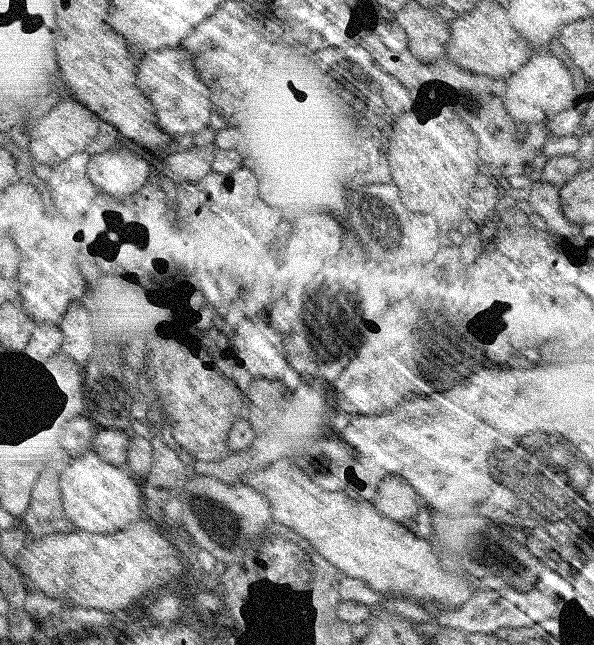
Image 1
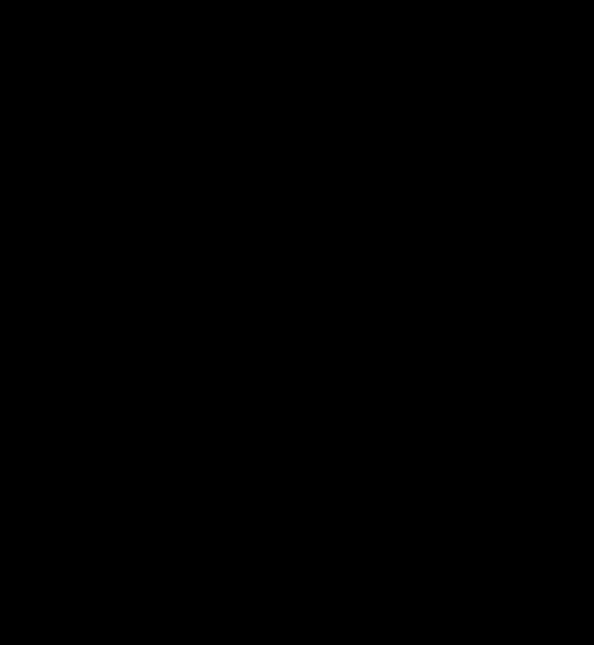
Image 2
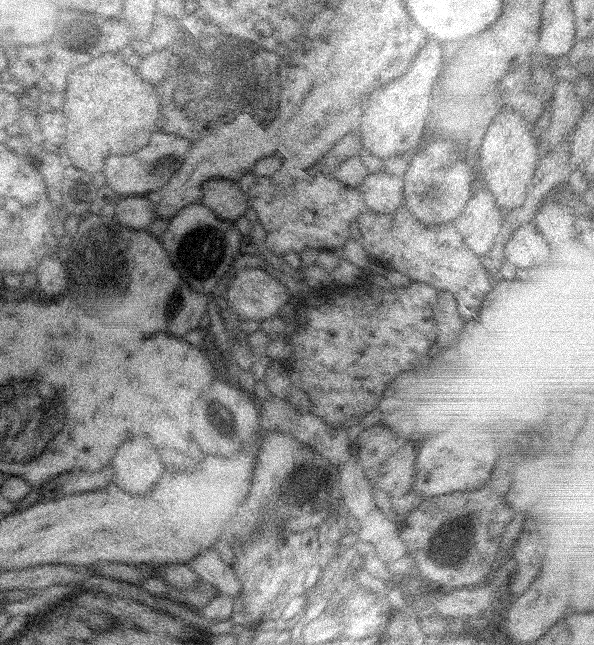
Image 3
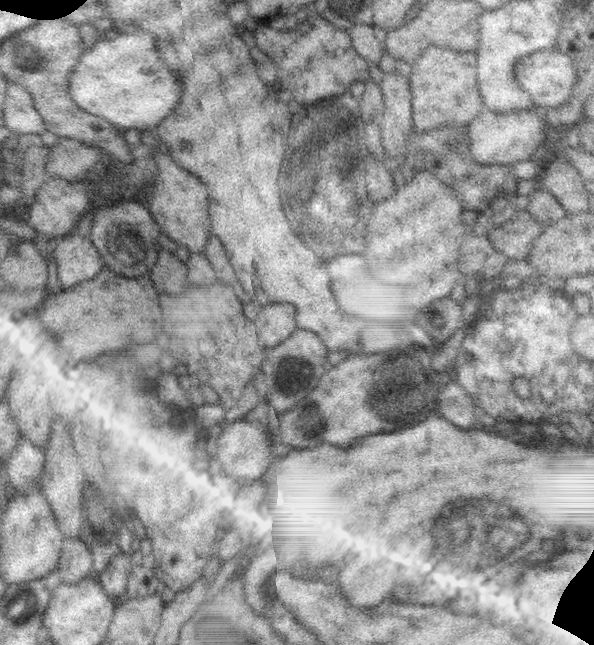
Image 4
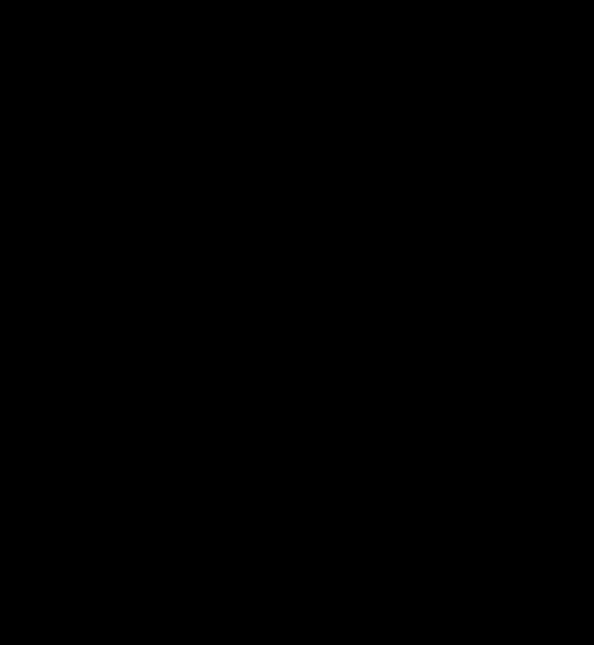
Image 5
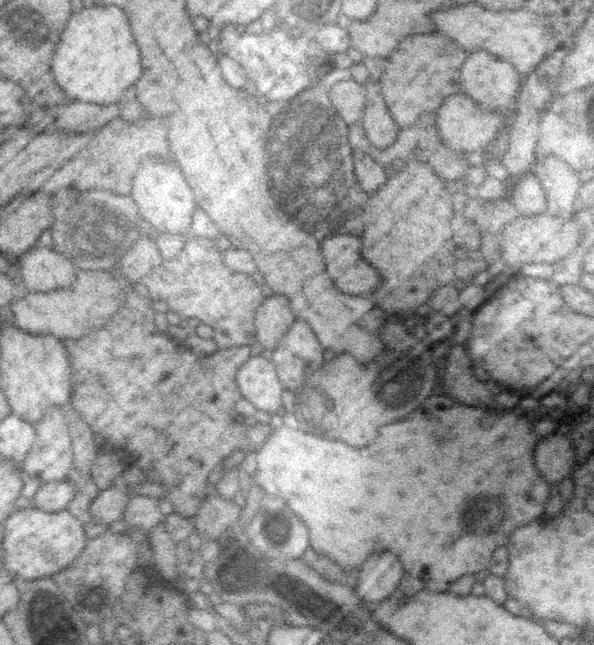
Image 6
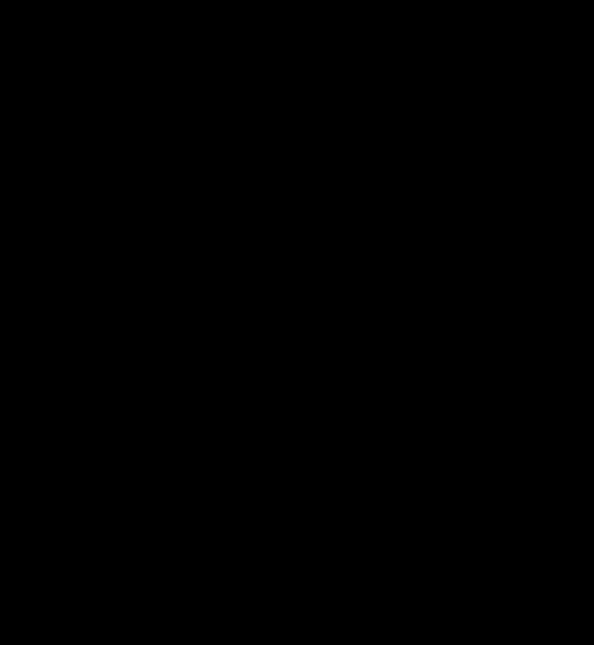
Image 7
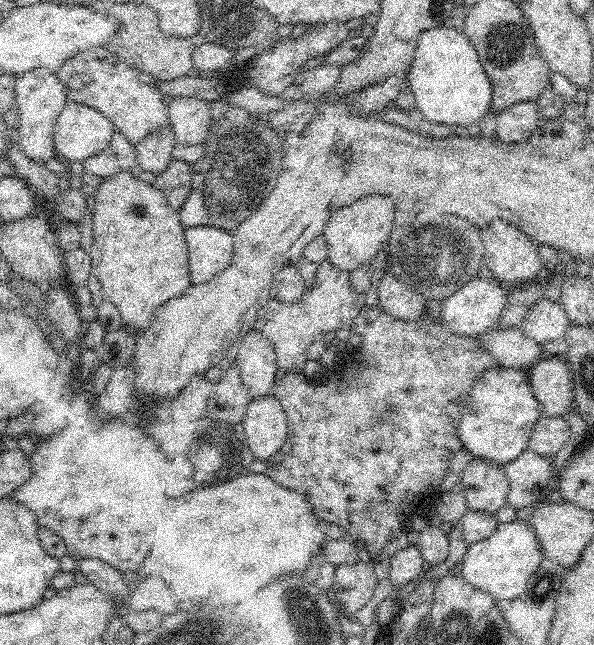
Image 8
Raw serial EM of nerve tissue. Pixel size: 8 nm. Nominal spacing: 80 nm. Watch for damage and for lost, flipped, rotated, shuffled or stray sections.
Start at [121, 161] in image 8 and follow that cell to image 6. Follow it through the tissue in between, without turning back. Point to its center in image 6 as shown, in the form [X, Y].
[423, 143]

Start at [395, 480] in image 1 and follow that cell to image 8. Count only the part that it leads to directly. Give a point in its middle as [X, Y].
[147, 594]

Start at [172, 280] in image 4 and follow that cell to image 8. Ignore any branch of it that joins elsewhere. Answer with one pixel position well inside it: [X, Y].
[399, 302]

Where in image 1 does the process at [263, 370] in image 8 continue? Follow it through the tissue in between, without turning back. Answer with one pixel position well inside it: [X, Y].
[315, 237]

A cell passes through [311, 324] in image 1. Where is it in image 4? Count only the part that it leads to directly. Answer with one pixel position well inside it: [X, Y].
[291, 370]

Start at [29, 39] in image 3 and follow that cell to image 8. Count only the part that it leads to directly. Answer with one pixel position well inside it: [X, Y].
[81, 131]

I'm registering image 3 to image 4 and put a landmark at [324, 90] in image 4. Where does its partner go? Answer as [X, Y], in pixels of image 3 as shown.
[250, 35]

